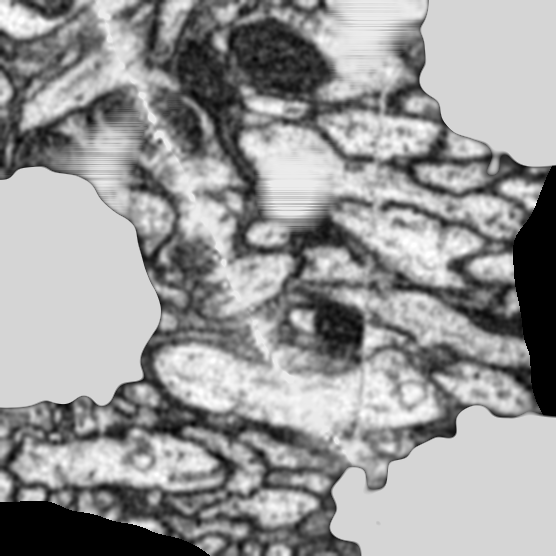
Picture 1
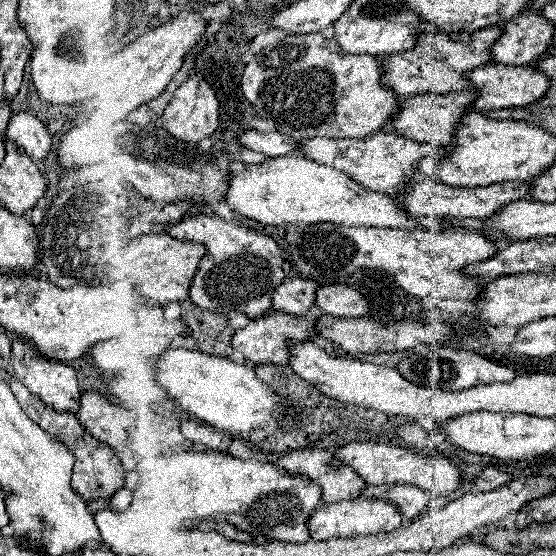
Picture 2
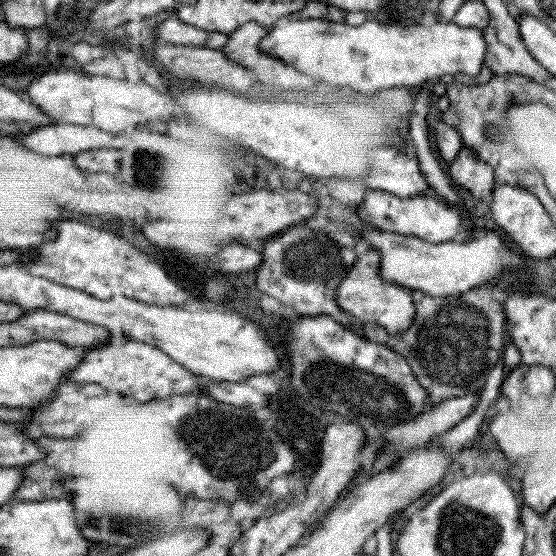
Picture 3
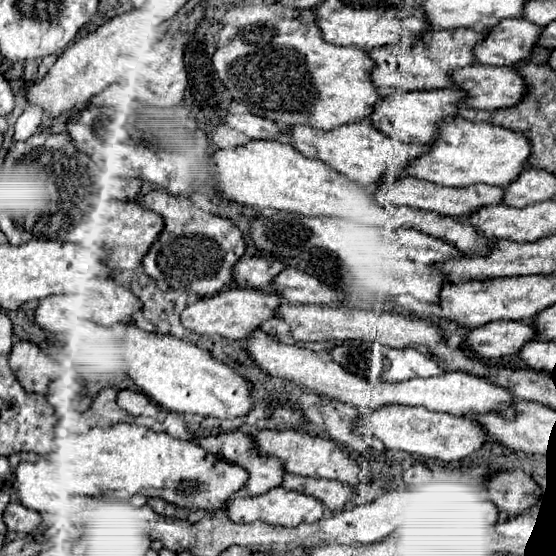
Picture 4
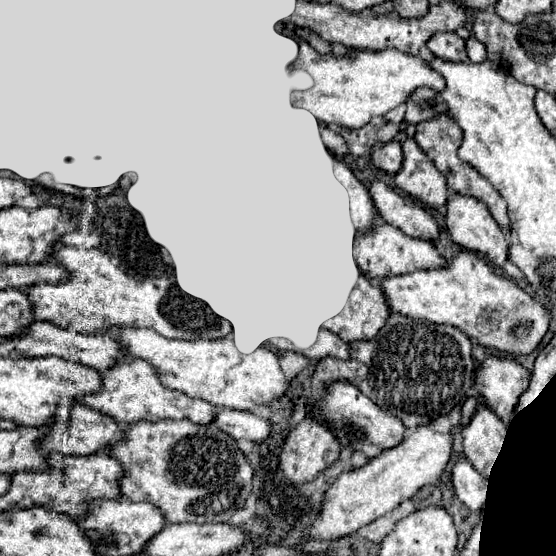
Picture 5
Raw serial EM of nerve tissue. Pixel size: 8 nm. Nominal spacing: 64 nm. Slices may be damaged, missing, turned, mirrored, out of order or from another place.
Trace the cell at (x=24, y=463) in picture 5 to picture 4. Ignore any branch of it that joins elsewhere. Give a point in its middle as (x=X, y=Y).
(x=489, y=87)

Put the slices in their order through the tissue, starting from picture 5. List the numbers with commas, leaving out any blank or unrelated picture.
5, 2, 4, 3, 1

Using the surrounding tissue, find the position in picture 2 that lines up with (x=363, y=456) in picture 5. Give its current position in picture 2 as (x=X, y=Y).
(x=128, y=123)

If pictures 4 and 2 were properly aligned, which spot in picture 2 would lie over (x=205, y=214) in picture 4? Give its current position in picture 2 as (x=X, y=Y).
(x=251, y=237)

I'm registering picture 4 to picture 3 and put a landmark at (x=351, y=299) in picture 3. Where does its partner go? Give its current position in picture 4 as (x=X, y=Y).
(x=155, y=222)

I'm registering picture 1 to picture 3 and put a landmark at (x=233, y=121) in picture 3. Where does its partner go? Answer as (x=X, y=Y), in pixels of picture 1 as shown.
(x=270, y=393)

